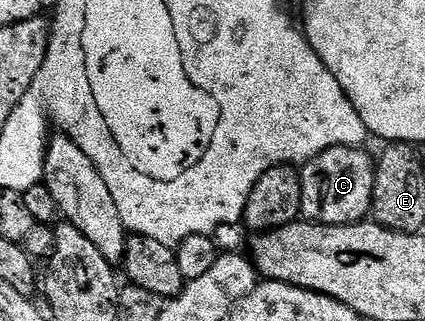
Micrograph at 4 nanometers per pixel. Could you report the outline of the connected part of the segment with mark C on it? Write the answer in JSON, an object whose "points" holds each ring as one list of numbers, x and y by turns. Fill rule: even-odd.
{"points":[[330,147,325,149,325,153,302,164,301,215,304,220,340,227,350,223,362,223,371,215,376,160,372,156,370,159,365,152,363,147]]}

